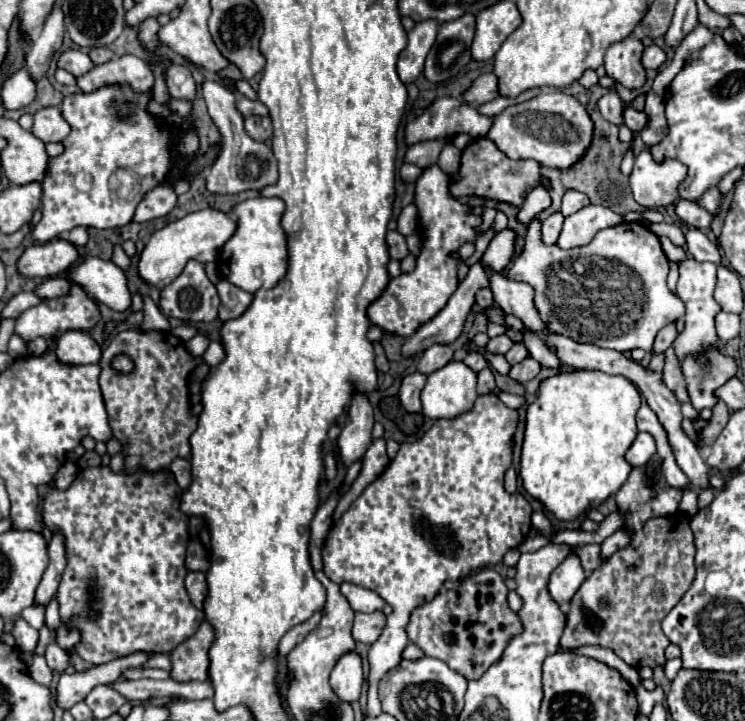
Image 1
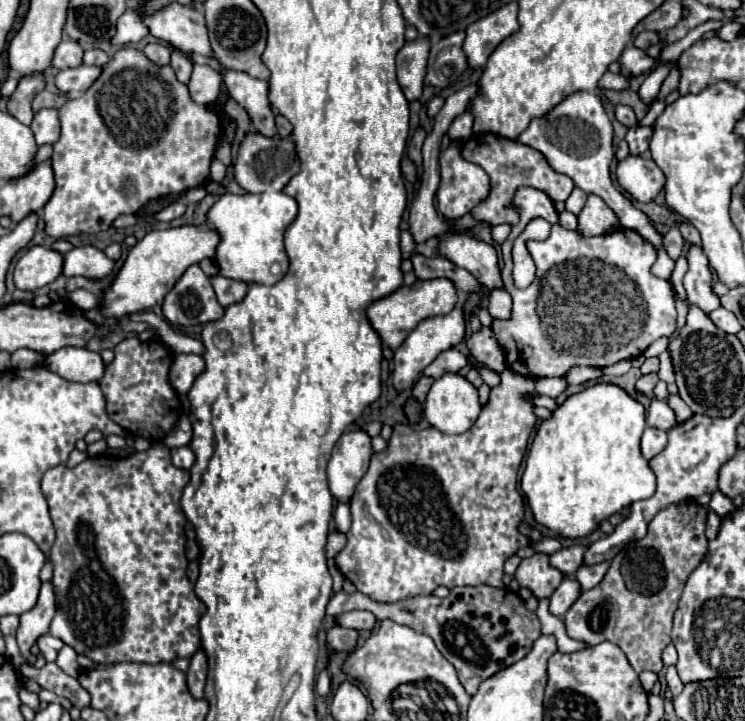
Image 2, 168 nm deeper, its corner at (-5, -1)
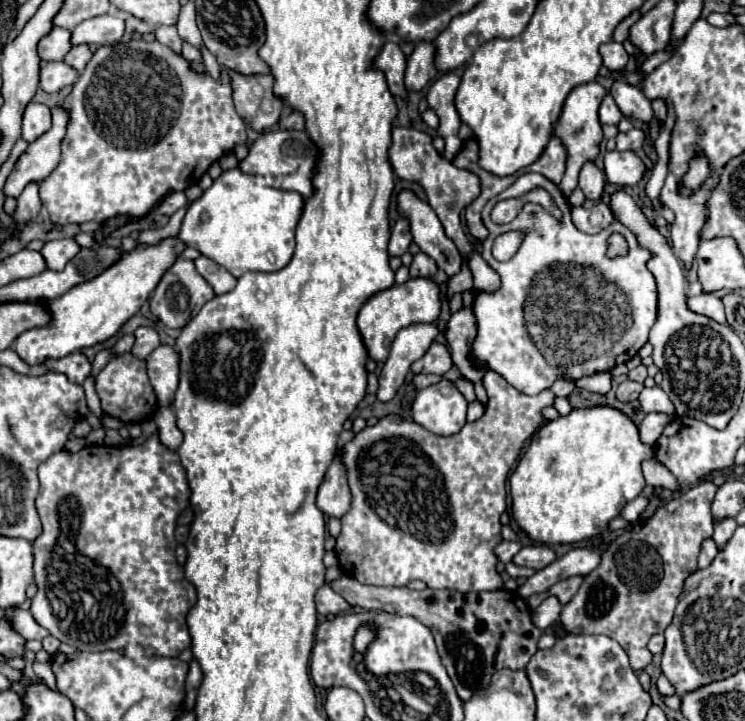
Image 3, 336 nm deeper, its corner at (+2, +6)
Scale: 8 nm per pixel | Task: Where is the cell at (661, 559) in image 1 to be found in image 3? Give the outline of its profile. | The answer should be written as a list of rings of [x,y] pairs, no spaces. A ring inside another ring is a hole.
[[[704,482],[696,484],[684,492],[678,492],[670,502],[660,506],[650,522],[640,532],[624,532],[618,536],[602,556],[598,568],[594,568],[582,582],[574,598],[562,608],[560,622],[570,634],[606,634],[614,638],[628,654],[632,670],[640,672],[652,662],[648,650],[648,640],[654,634],[662,634],[672,620],[678,594],[682,592],[682,582],[690,572],[698,568],[698,552],[702,540],[712,536],[712,512],[710,504],[714,500],[716,484]]]

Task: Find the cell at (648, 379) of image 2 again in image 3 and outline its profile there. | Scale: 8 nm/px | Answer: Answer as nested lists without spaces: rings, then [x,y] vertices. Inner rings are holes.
[[[624,380],[624,382],[618,386],[616,396],[618,396],[618,400],[622,400],[622,402],[634,402],[634,400],[640,396],[642,388],[644,388],[644,384],[640,384],[640,382]]]

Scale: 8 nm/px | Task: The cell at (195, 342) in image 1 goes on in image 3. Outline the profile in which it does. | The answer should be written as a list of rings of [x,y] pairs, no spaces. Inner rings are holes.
[[[158,346],[148,358],[148,376],[160,406],[170,406],[180,378],[180,352],[174,346]]]

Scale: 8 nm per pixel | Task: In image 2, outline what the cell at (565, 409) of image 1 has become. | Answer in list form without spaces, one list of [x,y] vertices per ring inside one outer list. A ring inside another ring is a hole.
[[[597,383],[569,397],[557,411],[553,411],[551,419],[539,425],[525,461],[527,467],[521,475],[521,491],[527,497],[527,505],[531,507],[535,521],[557,537],[579,539],[591,535],[601,521],[627,509],[631,503],[651,497],[655,493],[655,475],[639,449],[643,431],[643,405],[613,383]]]

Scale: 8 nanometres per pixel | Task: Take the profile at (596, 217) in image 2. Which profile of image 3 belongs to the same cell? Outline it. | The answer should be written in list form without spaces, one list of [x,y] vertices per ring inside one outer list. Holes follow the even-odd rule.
[[[592,162],[584,164],[584,168],[580,172],[580,184],[578,186],[584,192],[586,200],[600,200],[600,196],[604,192],[604,176]]]

